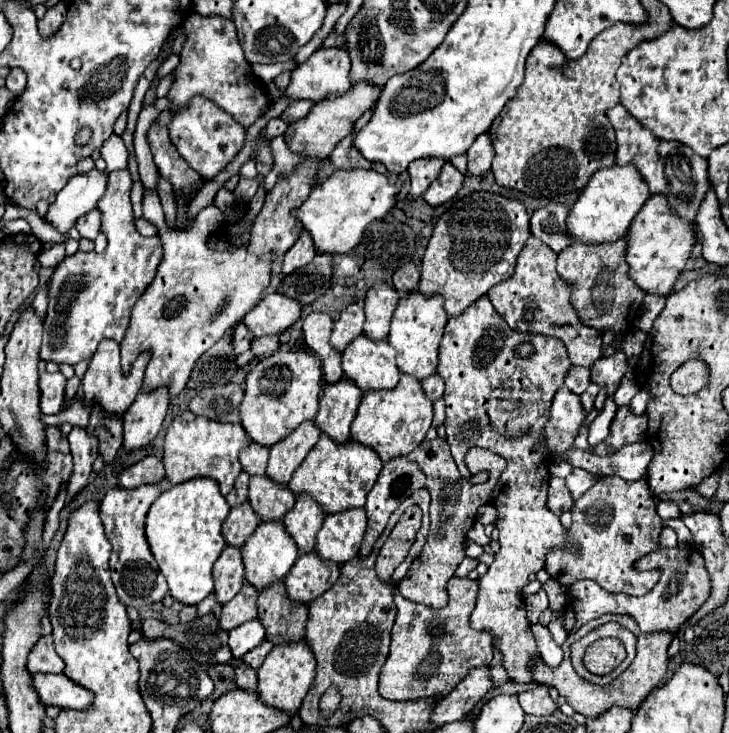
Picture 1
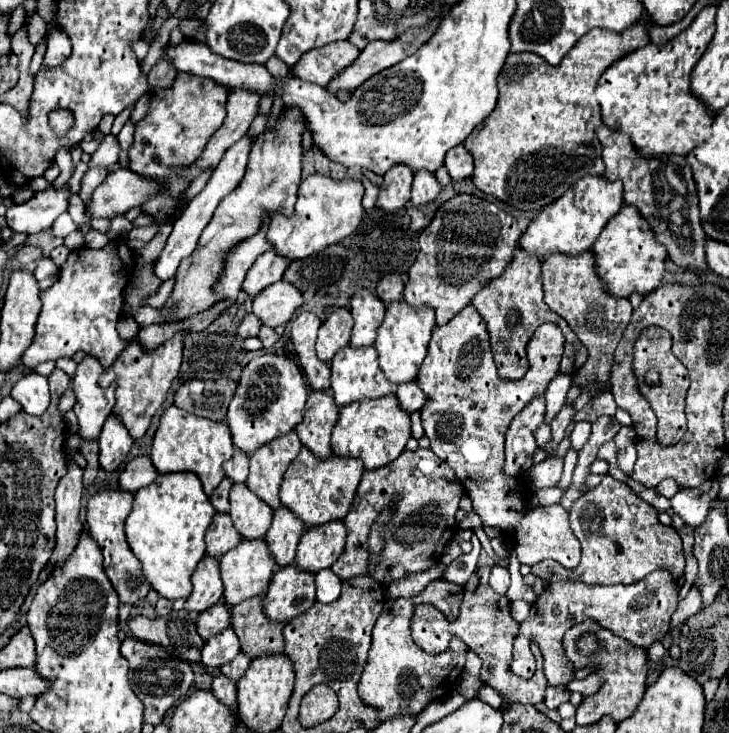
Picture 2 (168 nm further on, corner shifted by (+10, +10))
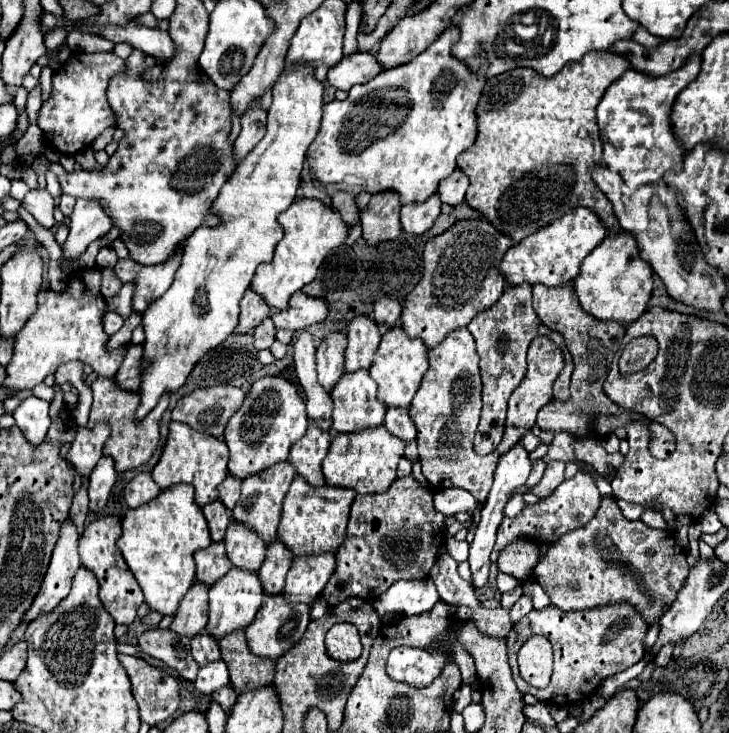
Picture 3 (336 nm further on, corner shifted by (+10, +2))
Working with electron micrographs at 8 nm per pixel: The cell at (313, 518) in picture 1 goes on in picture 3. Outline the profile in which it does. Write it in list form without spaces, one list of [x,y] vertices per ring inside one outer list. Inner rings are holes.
[[[275,540],[273,544],[267,546],[265,562],[263,562],[261,570],[257,572],[265,594],[273,596],[273,594],[283,592],[285,576],[287,576],[287,570],[291,568],[291,562],[293,562],[293,554],[285,548],[285,544]]]

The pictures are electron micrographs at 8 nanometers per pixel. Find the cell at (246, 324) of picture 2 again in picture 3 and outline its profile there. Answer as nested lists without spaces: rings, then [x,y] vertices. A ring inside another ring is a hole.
[[[265,318],[265,320],[261,322],[261,326],[255,328],[253,340],[255,340],[255,348],[257,348],[257,350],[269,348],[269,346],[275,342],[275,326],[273,326],[273,320],[271,320],[271,318]]]

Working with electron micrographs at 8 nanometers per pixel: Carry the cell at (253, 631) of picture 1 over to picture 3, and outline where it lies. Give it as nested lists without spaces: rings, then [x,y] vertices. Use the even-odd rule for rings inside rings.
[[[221,660],[211,662],[209,666],[203,666],[195,680],[195,688],[201,694],[213,694],[215,690],[219,690],[225,684],[229,684],[229,670],[227,670],[225,662],[221,662]]]

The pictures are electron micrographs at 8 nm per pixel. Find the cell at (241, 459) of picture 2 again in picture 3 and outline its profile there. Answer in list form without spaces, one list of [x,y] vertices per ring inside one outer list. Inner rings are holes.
[[[227,476],[223,484],[219,486],[219,500],[231,510],[237,504],[237,498],[241,496],[241,480]]]

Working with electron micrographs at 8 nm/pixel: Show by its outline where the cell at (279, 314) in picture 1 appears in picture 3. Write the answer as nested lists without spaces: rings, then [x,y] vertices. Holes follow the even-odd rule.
[[[297,292],[289,300],[289,308],[285,312],[271,314],[271,318],[275,322],[275,328],[299,332],[305,330],[307,326],[323,322],[327,314],[329,314],[329,306],[323,302],[323,298],[313,298],[303,292]]]

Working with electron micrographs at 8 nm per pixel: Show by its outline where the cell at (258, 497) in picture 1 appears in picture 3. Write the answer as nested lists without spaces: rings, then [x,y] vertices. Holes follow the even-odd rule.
[[[231,522],[225,534],[225,554],[235,568],[257,572],[265,558],[265,542],[239,522]]]

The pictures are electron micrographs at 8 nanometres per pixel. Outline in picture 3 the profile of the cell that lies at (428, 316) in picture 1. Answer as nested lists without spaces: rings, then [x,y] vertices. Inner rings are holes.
[[[395,326],[393,330],[387,330],[381,338],[379,350],[375,354],[375,362],[369,368],[371,378],[377,384],[377,398],[387,408],[407,408],[413,400],[413,396],[419,390],[421,378],[427,372],[427,348],[419,338],[407,338],[407,334],[401,330],[401,326]]]

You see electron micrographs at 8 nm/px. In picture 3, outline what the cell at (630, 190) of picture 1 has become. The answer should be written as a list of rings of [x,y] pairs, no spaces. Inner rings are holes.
[[[575,208],[555,220],[553,224],[541,228],[539,232],[525,238],[521,244],[515,244],[507,250],[503,262],[501,262],[501,276],[507,280],[509,286],[519,286],[523,282],[535,286],[543,284],[549,288],[573,282],[579,274],[579,266],[583,258],[597,248],[603,238],[607,236],[607,230],[601,226],[601,220],[587,208]]]

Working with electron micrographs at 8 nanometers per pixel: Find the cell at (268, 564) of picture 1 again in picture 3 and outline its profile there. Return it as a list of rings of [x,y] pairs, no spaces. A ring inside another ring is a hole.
[[[231,568],[217,584],[213,584],[209,588],[209,622],[205,626],[205,632],[209,636],[213,636],[215,640],[219,640],[225,634],[231,634],[233,630],[247,628],[253,622],[253,618],[255,618],[257,610],[261,608],[261,604],[265,602],[265,598],[267,596],[263,592],[261,582],[255,572]]]

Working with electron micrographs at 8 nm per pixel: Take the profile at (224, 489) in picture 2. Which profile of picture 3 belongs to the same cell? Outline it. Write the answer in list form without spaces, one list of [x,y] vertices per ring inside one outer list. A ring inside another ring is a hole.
[[[219,500],[211,502],[207,506],[203,506],[203,514],[207,518],[209,524],[209,532],[211,532],[211,540],[213,542],[221,542],[225,536],[225,530],[231,522],[231,510],[227,510]]]

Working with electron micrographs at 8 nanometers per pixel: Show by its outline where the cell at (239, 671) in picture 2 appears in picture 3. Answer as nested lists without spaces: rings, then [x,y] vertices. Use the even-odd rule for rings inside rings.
[[[223,686],[221,690],[217,690],[213,696],[211,696],[219,706],[223,706],[223,710],[231,710],[233,708],[233,704],[235,704],[235,700],[237,700],[237,694],[235,694],[235,690],[231,688],[231,686]]]

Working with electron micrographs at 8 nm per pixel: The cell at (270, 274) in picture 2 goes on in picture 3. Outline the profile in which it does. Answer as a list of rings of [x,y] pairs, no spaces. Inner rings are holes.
[[[247,290],[243,300],[241,300],[239,324],[237,324],[233,334],[249,334],[249,332],[253,332],[267,316],[269,316],[269,308],[265,306],[263,298],[257,296],[255,292]]]

